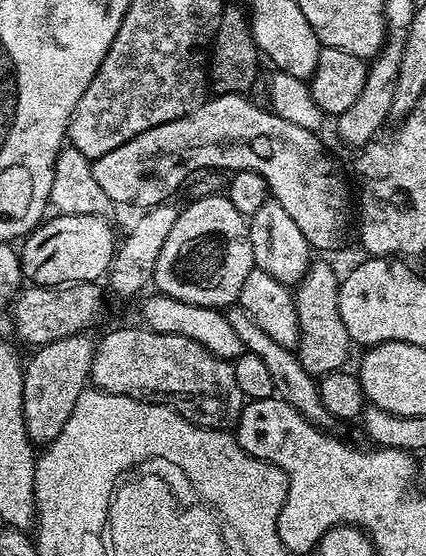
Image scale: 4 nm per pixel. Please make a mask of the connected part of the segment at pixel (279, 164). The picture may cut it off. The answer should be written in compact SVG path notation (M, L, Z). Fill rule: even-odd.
M240 94L207 97L206 102L196 108L196 112L188 112L188 116L180 116L180 120L148 128L148 132L140 132L140 136L120 144L120 148L104 152L104 156L90 163L96 184L100 184L108 200L119 207L149 208L169 203L173 199L170 197L185 184L186 177L197 170L251 170L264 178L269 197L278 202L280 208L288 212L288 216L292 216L300 232L304 232L304 240L308 240L315 251L340 249L350 232L352 234L352 194L350 198L350 186L341 168L334 163L333 156L326 151L325 144L318 139L319 135L315 131L291 124L272 109L257 106L248 99Z

